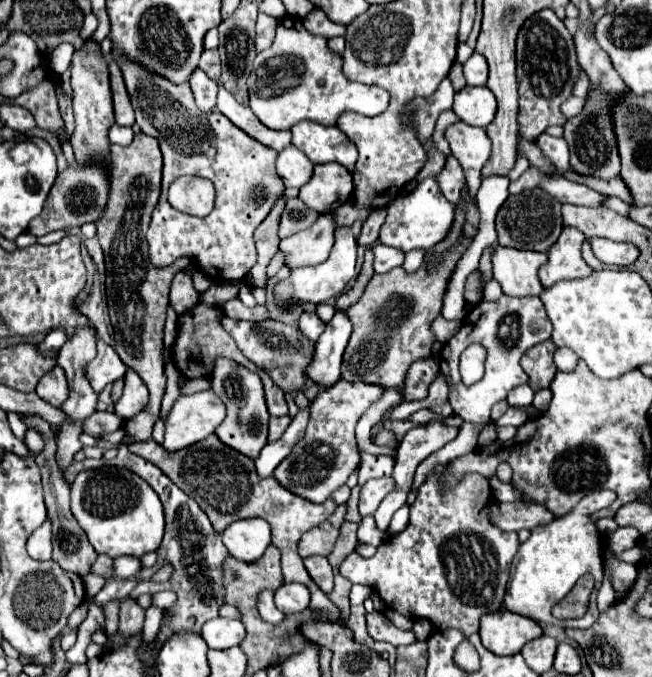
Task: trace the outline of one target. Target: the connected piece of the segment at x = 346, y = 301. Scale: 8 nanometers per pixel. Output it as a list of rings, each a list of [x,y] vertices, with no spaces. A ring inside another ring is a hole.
[[[366,249],[366,259],[364,259],[364,265],[362,265],[362,271],[360,271],[360,275],[356,277],[354,287],[348,289],[348,291],[344,291],[344,293],[338,297],[338,301],[336,301],[336,309],[348,309],[350,305],[354,305],[354,303],[362,297],[362,293],[364,293],[364,289],[366,289],[366,283],[368,283],[370,277],[374,275],[374,269],[372,269],[372,257],[374,257],[372,249]]]

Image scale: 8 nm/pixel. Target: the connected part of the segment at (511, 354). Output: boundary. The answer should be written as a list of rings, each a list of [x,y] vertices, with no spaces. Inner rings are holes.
[[[502,295],[498,301],[482,301],[466,315],[466,323],[462,321],[460,331],[444,343],[440,353],[440,371],[444,373],[450,395],[448,401],[456,415],[460,415],[464,421],[472,423],[488,423],[490,421],[490,409],[508,397],[508,393],[528,383],[528,375],[520,367],[520,357],[536,343],[550,339],[552,335],[552,323],[546,317],[544,305],[540,297],[510,297]],[[470,345],[482,345],[486,349],[486,373],[484,379],[480,379],[474,385],[464,385],[460,381],[458,373],[458,359],[460,353]]]

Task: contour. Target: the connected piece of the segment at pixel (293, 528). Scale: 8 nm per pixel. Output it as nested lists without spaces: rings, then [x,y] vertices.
[[[210,435],[204,441],[198,441],[198,445],[192,445],[188,449],[180,449],[178,453],[166,453],[166,449],[152,439],[130,443],[128,449],[148,459],[150,463],[158,465],[184,493],[194,497],[194,501],[202,505],[202,511],[210,517],[210,523],[218,533],[222,533],[232,521],[240,521],[248,517],[262,517],[264,521],[268,521],[272,527],[272,545],[276,545],[282,553],[282,575],[285,583],[304,583],[312,593],[310,609],[322,611],[330,621],[336,621],[340,617],[339,609],[328,601],[328,597],[310,579],[296,551],[300,537],[308,529],[320,525],[332,515],[337,507],[332,498],[328,498],[328,501],[322,505],[314,505],[312,501],[306,501],[304,497],[298,497],[294,493],[288,493],[288,489],[282,489],[282,485],[278,485],[274,477],[260,479],[258,473],[254,473],[254,459],[226,447],[216,435]]]

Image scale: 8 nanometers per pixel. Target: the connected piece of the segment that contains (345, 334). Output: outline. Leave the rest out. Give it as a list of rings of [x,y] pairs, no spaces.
[[[346,311],[336,313],[332,321],[326,325],[326,331],[316,341],[314,359],[308,367],[310,379],[320,387],[330,387],[340,379],[340,363],[346,343],[350,339],[352,325],[346,317]]]

